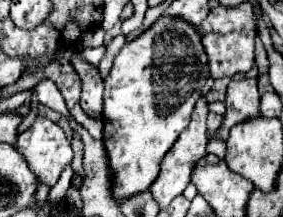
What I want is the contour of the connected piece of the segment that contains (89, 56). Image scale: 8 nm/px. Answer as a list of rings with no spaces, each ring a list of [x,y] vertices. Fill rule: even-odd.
[[[95,47],[95,49],[81,49],[81,55],[83,55],[83,59],[87,61],[87,63],[91,63],[91,65],[97,65],[99,61],[101,61],[101,57],[103,57],[103,53],[105,53],[105,47]]]

